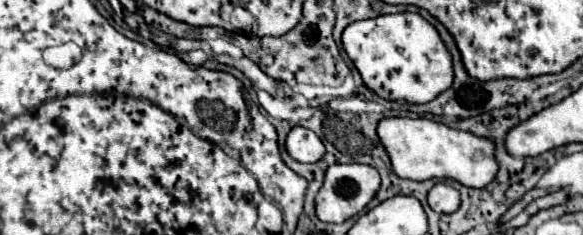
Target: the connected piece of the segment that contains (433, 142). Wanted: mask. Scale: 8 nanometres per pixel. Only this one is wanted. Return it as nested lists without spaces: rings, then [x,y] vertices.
[[[385,117],[377,125],[377,135],[391,159],[391,169],[401,179],[455,179],[467,187],[485,187],[497,173],[493,143],[473,133],[451,129],[443,123],[419,117]]]

